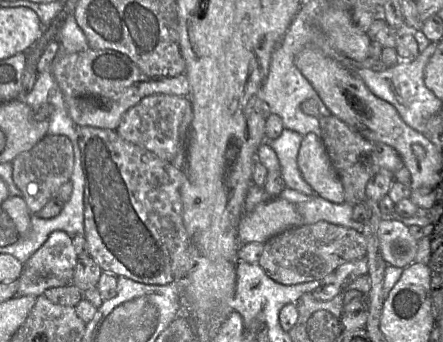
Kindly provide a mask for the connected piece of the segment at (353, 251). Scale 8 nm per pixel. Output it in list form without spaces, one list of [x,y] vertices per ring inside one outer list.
[[[319,221],[291,228],[266,241],[258,264],[274,281],[296,285],[321,281],[342,264],[365,258],[366,253],[366,238],[360,231]]]

